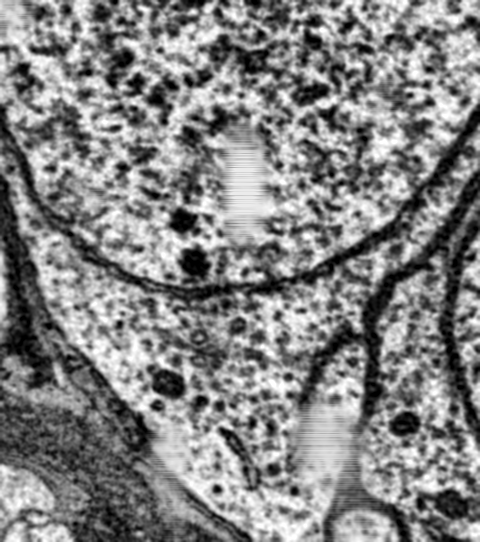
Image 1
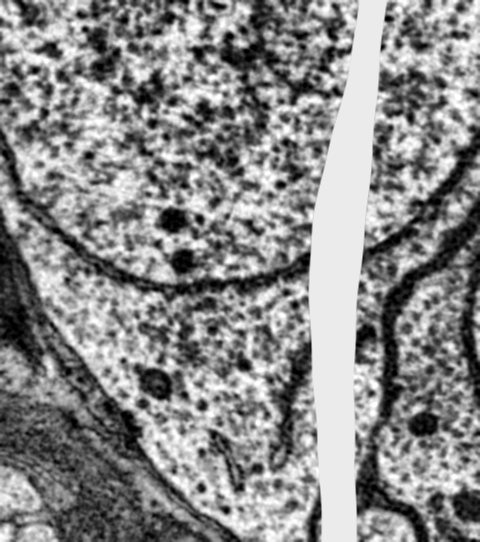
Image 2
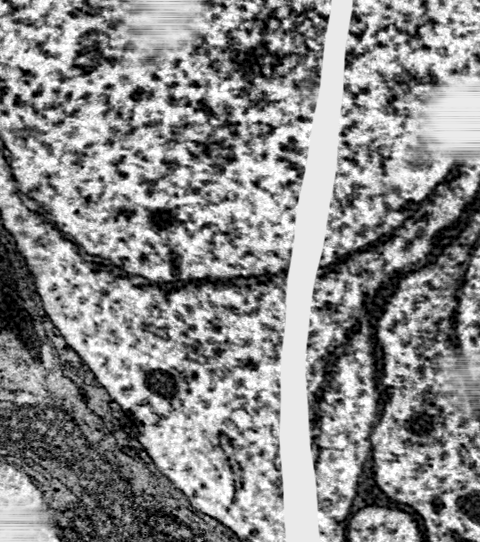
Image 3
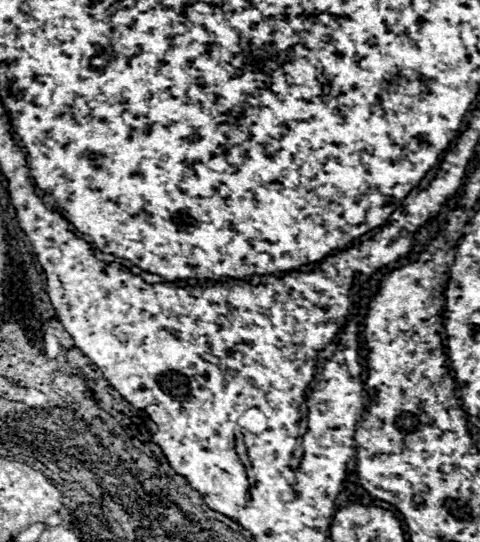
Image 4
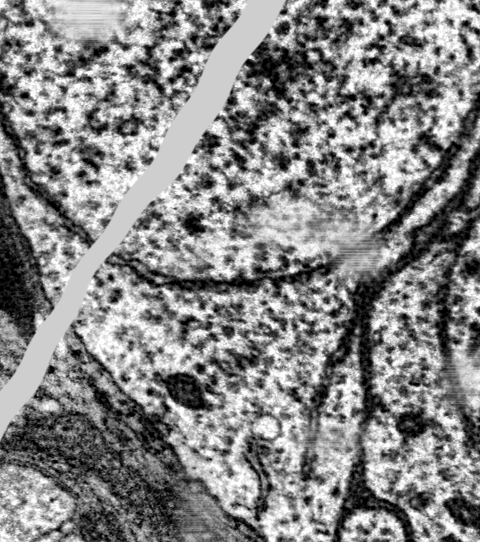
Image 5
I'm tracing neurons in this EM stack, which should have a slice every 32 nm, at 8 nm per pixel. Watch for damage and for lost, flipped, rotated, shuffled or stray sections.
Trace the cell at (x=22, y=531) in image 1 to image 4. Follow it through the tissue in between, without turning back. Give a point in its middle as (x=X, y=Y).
(x=31, y=535)

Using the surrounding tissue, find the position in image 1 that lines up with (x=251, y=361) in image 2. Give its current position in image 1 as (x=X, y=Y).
(x=270, y=362)

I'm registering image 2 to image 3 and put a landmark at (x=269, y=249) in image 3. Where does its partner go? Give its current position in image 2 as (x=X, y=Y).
(x=263, y=249)

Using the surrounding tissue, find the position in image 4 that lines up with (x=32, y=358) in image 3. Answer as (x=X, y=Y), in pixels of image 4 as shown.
(x=38, y=358)

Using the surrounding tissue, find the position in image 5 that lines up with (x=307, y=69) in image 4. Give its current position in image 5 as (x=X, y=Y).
(x=318, y=76)

